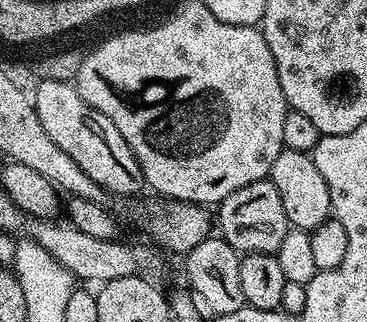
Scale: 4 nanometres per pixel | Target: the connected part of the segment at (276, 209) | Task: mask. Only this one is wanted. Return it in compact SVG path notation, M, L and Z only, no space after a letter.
M268 180L247 184L247 188L231 192L231 196L227 196L216 207L215 222L221 225L220 237L242 255L276 254L279 244L283 244L283 236L287 236L291 229L287 212L283 212L279 188L275 188L275 184Z

